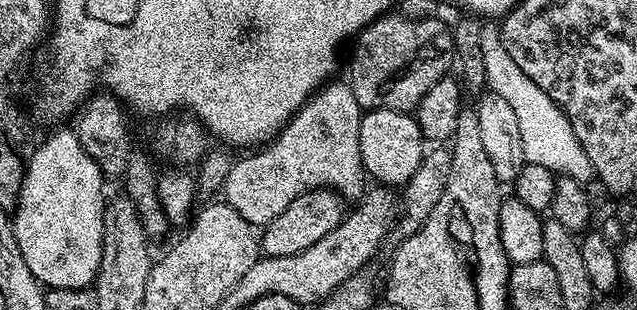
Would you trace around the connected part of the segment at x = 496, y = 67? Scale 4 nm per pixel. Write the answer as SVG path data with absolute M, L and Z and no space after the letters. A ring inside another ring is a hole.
M485 24L481 27L481 47L483 48L483 68L485 69L485 84L492 93L498 94L511 104L515 111L516 119L519 120L519 140L523 144L523 156L528 164L543 164L543 168L552 170L554 174L586 183L594 177L591 160L583 152L571 124L565 113L511 60L507 48L503 48L501 28L497 24Z

